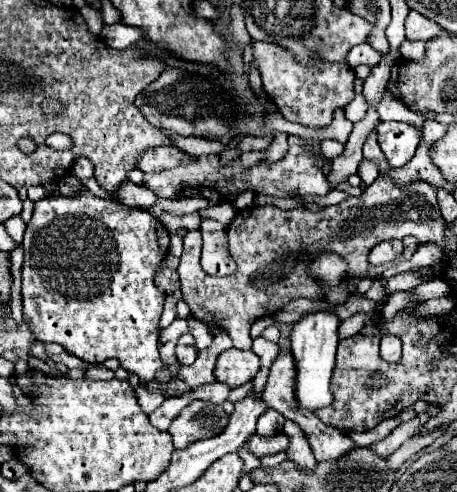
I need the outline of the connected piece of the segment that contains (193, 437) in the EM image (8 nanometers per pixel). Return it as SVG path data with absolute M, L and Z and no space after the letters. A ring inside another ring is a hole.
M192 400L170 424L168 432L172 436L174 448L186 448L188 444L220 434L228 422L228 414L222 406L204 400Z

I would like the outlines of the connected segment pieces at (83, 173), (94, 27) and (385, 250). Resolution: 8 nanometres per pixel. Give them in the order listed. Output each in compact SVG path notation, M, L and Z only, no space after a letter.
M76 158L74 166L72 166L74 176L80 178L80 180L82 178L92 178L92 170L94 170L94 166L92 166L92 162L88 158Z
M82 6L80 8L80 12L82 12L82 16L86 18L86 24L88 24L88 28L90 28L90 32L92 34L100 34L102 32L102 28L104 28L104 20L102 20L102 12L98 10L98 8L92 8L92 6Z
M388 240L388 242L380 242L370 250L370 264L372 266L380 266L386 262L394 262L402 256L402 240Z

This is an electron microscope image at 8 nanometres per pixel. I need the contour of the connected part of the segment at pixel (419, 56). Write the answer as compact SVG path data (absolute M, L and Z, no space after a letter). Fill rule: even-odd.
M404 42L400 46L400 52L402 52L402 58L408 58L408 60L414 60L414 62L420 62L424 60L424 54L426 54L426 42Z

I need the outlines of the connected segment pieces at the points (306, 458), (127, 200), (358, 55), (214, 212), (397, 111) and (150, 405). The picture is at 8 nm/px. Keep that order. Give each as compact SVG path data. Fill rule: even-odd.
M286 420L282 432L288 434L288 438L290 438L290 446L286 450L288 460L294 462L300 472L312 472L318 462L311 451L308 441L302 438L300 426L296 422L292 422L292 420Z
M124 182L116 190L116 194L118 194L122 204L126 204L126 206L140 206L140 208L150 208L150 206L154 206L160 200L146 186L136 186L132 182Z
M358 44L348 52L346 64L350 64L350 68L356 68L358 64L376 66L380 62L380 58L382 58L382 54L378 54L374 48L370 48L370 44Z
M220 202L220 204L210 206L210 208L206 208L206 210L200 212L202 218L214 218L214 220L218 220L218 222L224 222L226 226L228 226L228 222L232 222L234 214L236 214L236 210L232 208L230 202Z
M387 91L383 93L378 102L378 116L380 116L380 120L402 120L402 122L410 122L420 128L424 124L422 116L410 112L398 98L392 97Z
M142 385L137 387L136 395L140 406L148 415L158 408L165 400L163 395L151 393Z

